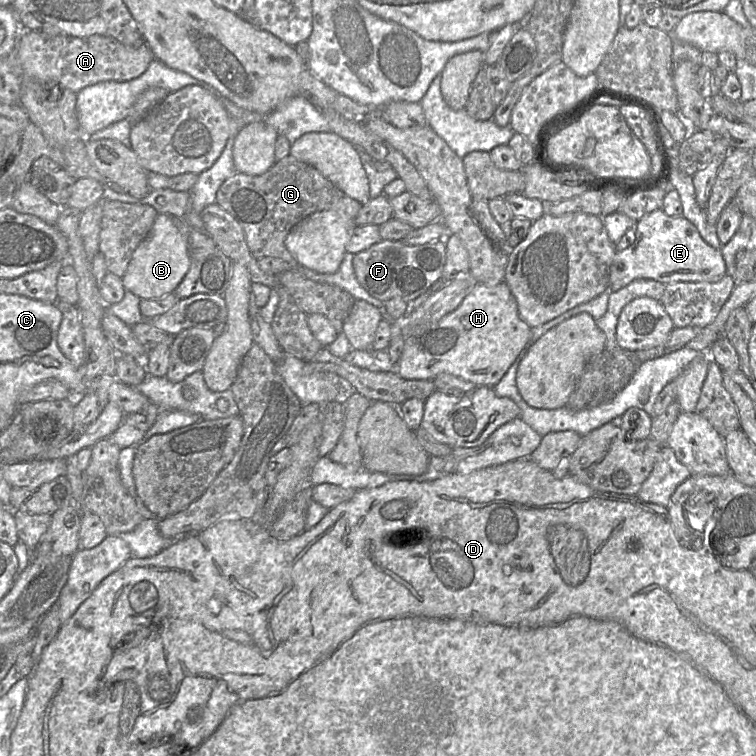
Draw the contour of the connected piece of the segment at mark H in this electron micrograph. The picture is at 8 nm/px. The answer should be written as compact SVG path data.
M505 281L497 285L477 282L460 305L439 321L405 325L403 349L394 372L407 380L433 380L445 372L476 386L494 387L526 346L531 330L520 318Z

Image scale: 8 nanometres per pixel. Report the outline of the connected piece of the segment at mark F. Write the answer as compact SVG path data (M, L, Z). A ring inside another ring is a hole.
M443 239L421 245L382 240L356 253L353 258L358 282L371 296L383 302L394 297L407 302L416 299L442 278L445 263L446 244Z

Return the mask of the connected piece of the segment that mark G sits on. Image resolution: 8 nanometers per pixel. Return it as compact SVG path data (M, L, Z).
M291 155L275 161L274 165L261 175L236 173L226 179L216 193L216 204L232 215L241 225L248 249L255 259L265 256L277 257L297 269L300 266L285 246L290 230L302 219L322 210L334 210L349 221L354 221L362 204L338 189L330 180L310 164L301 162Z

